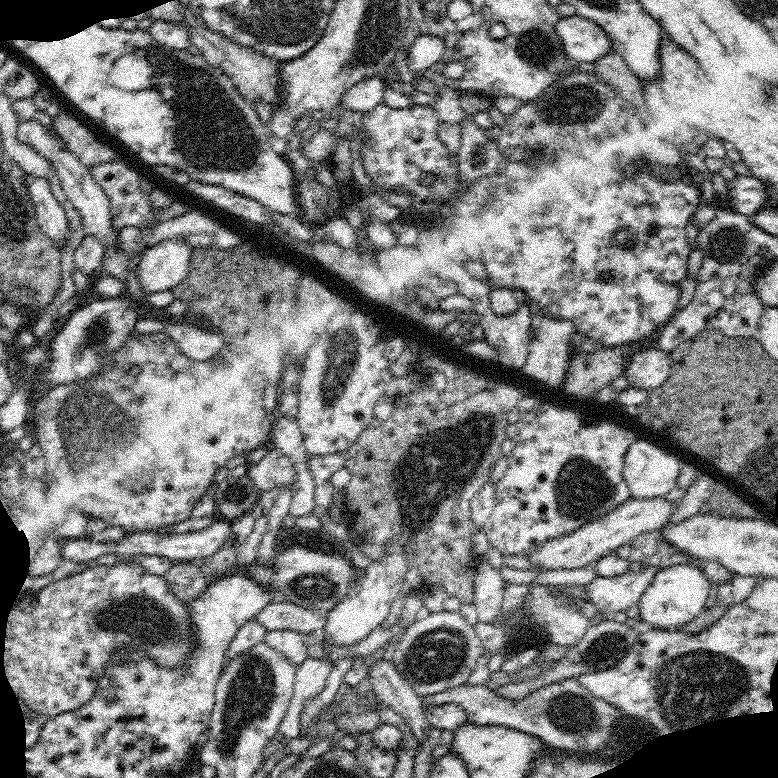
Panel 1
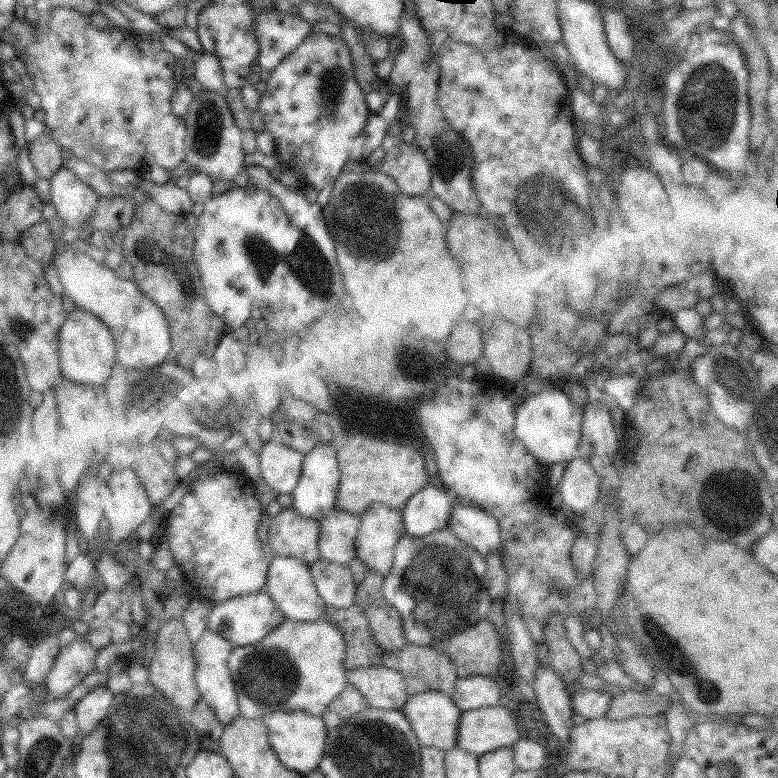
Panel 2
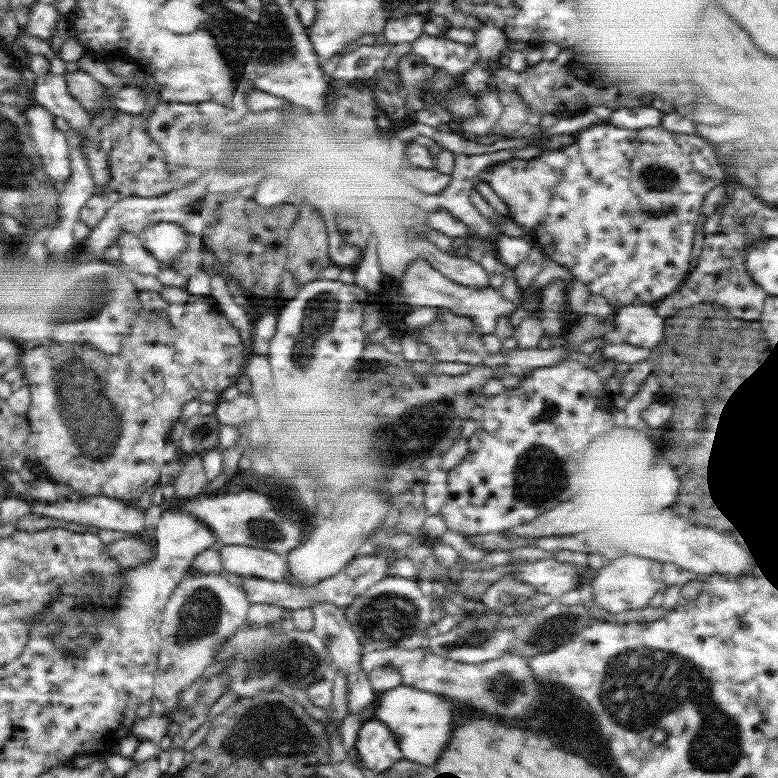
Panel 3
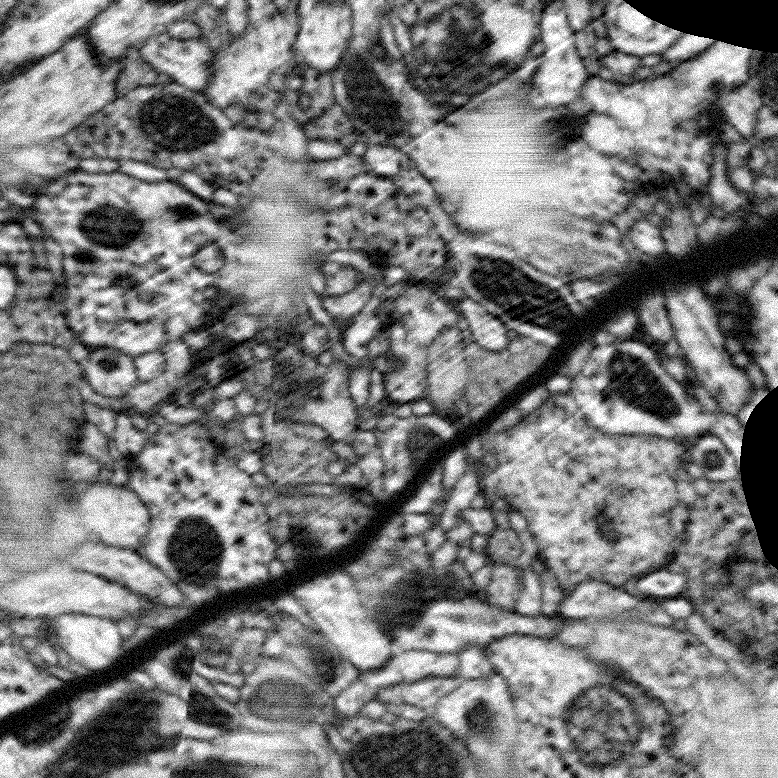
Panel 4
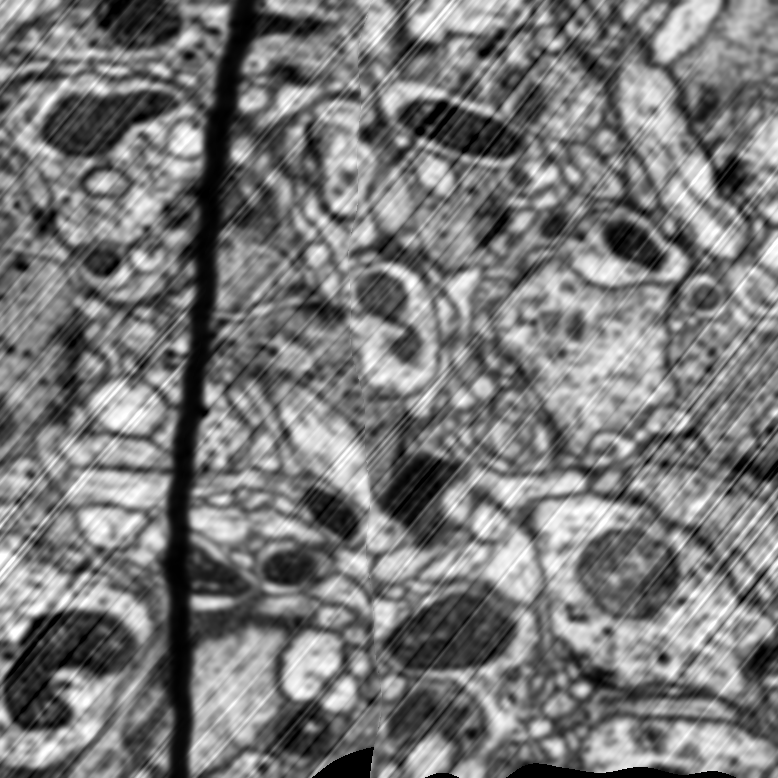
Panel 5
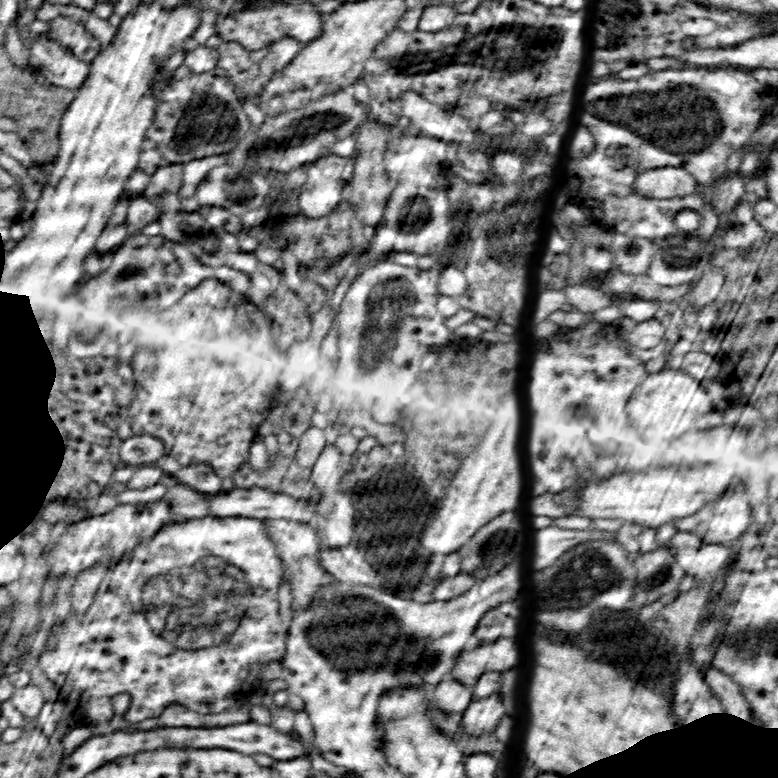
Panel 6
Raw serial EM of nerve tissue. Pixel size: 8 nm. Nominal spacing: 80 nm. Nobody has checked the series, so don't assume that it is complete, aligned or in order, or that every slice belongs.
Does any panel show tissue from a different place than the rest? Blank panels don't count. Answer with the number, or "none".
2

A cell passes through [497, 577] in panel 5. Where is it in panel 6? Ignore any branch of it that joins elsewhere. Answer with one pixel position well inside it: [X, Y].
[297, 543]

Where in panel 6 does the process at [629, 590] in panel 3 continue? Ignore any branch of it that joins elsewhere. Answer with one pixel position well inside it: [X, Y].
[720, 523]

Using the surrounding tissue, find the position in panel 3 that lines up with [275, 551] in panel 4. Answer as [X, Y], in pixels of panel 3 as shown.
[458, 426]

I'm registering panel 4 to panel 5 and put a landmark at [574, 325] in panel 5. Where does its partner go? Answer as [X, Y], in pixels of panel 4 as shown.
[581, 466]

